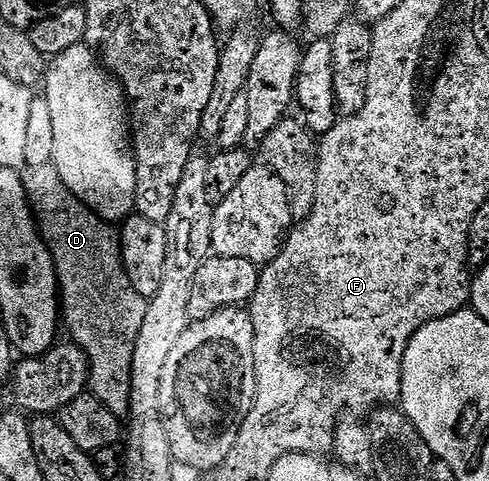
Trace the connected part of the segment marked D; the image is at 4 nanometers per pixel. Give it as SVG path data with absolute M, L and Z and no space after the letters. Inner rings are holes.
M43 165L37 169L28 169L23 174L24 190L28 193L28 204L38 222L40 236L56 264L58 293L62 298L62 321L68 324L72 332L71 340L84 350L88 359L88 384L91 396L97 397L112 413L127 414L128 396L130 395L130 373L132 372L132 355L138 331L142 331L142 319L146 319L146 298L138 295L130 283L120 262L118 237L112 233L107 224L101 221L88 206L82 204L62 183L56 166Z

